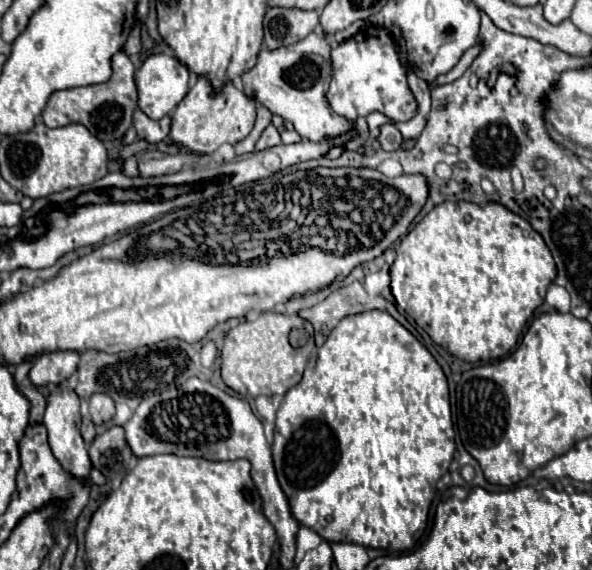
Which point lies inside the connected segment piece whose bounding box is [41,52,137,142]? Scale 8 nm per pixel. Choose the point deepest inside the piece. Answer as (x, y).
(106, 109)

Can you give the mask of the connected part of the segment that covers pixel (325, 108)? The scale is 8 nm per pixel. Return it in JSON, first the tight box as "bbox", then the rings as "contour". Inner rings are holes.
{"bbox":[241,32,355,140],"contour":[[[315,32],[305,36],[305,40],[299,40],[297,44],[285,48],[261,48],[257,64],[241,74],[245,92],[253,94],[273,114],[289,120],[301,138],[321,140],[325,136],[339,136],[343,132],[349,132],[351,128],[355,128],[353,122],[335,114],[325,98],[325,86],[331,80],[329,52],[329,42]]]}

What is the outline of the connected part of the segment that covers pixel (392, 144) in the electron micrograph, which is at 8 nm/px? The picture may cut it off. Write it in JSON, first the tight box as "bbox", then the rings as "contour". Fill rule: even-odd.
{"bbox":[379,124,403,150],"contour":[[[385,124],[381,128],[379,142],[381,142],[383,150],[397,150],[403,144],[403,138],[401,138],[401,132],[393,124]]]}

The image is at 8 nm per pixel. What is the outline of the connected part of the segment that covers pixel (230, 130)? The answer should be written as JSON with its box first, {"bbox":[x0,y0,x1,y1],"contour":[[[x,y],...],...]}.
{"bbox":[169,76,257,154],"contour":[[[199,76],[195,86],[187,92],[187,96],[177,104],[177,110],[173,112],[169,140],[187,146],[191,152],[213,154],[225,142],[235,144],[243,140],[251,132],[255,116],[257,100],[253,100],[253,96],[245,96],[245,92],[241,92],[233,82],[225,82],[217,90],[205,76]]]}

